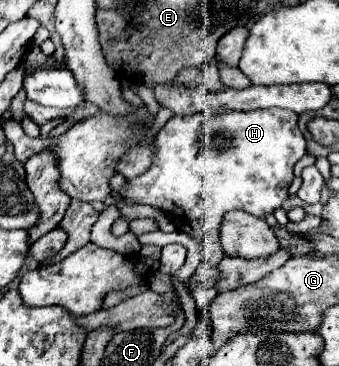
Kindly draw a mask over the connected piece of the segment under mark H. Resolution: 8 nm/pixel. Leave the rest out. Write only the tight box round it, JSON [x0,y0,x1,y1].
[120,108,306,282]

